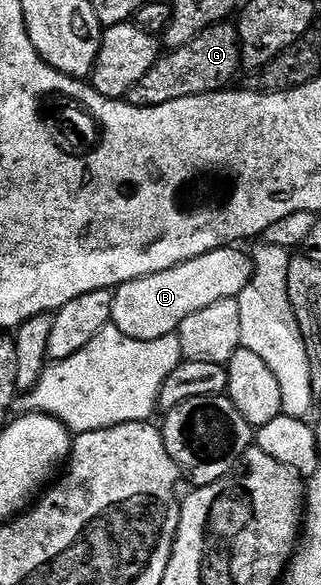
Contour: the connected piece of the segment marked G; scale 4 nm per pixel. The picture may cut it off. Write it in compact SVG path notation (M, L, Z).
M222 23L207 27L189 45L170 49L157 58L155 67L129 88L127 98L130 105L158 105L171 103L171 99L183 99L191 95L215 93L234 84L237 72L242 72L241 37L236 24Z

